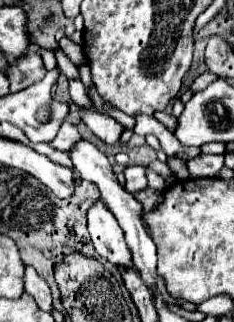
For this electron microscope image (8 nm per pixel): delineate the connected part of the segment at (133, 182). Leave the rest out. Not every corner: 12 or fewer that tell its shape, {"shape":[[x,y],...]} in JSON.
{"shape":[[126,167],[126,189],[146,189],[144,167]]}

